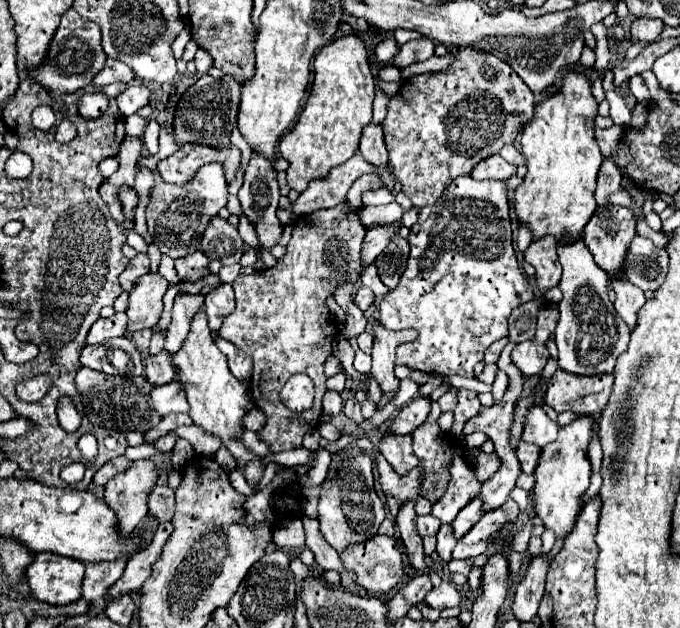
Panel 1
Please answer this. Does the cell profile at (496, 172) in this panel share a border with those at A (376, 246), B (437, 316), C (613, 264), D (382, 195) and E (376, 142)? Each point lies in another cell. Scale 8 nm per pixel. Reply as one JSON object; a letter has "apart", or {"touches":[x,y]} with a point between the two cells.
{"A":"apart","B":{"touches":[485,179]},"C":"apart","D":"apart","E":"apart"}

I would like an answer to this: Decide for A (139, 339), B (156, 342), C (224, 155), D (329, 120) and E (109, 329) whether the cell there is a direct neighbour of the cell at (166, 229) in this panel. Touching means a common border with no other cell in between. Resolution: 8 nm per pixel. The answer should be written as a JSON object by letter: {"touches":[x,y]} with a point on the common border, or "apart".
{"A":"apart","B":"apart","C":{"touches":[195,173]},"D":"apart","E":"apart"}

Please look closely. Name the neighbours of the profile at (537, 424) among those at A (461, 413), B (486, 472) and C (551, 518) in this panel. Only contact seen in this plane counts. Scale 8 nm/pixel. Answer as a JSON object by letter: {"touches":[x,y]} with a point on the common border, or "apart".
{"A":"apart","B":"apart","C":{"touches":[553,441]}}

